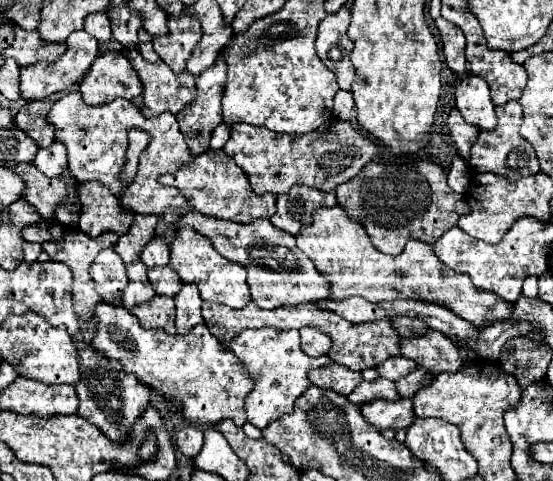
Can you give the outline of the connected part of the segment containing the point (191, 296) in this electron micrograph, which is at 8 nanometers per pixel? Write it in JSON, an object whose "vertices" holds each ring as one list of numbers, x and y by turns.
{"vertices":[[183,284,181,292,175,296,175,310,177,310,177,334,191,332,197,324,203,322,201,316,201,296,195,284]]}

